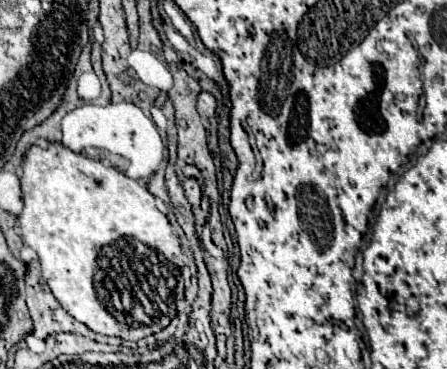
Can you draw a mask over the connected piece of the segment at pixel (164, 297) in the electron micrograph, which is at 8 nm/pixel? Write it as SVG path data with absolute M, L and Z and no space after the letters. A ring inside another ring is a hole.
M50 142L48 148L42 148L38 144L34 144L22 162L22 174L20 174L20 182L22 182L22 200L24 200L24 210L18 216L20 220L20 236L24 236L24 242L34 248L38 252L40 264L42 264L42 276L46 280L46 284L50 286L52 294L56 296L56 300L62 304L62 308L66 312L70 312L78 322L84 322L88 328L92 328L98 334L108 334L108 336L118 336L124 340L142 340L144 336L150 336L154 332L160 332L162 328L168 326L168 322L176 316L176 302L184 300L184 278L182 278L182 268L184 268L184 260L182 260L182 246L180 246L180 238L176 232L172 232L172 224L168 222L168 218L158 210L156 206L156 198L148 192L146 184L128 178L124 172L120 172L114 166L106 166L100 160L92 160L80 152L72 152L70 148L66 148L60 142Z

